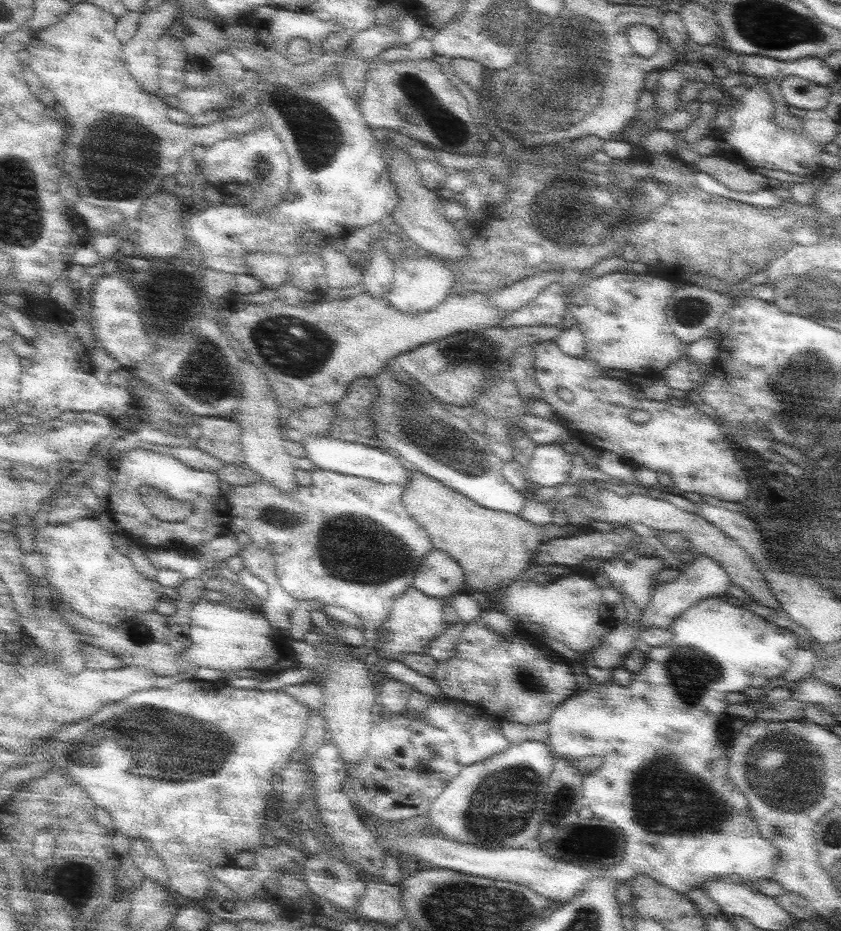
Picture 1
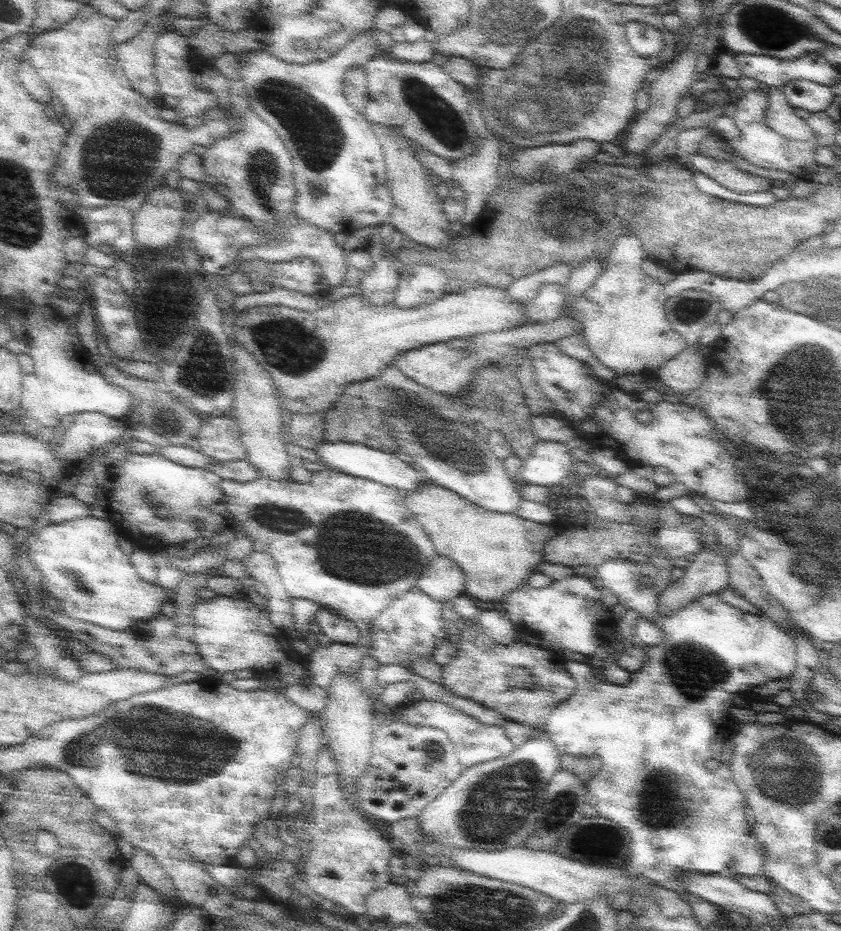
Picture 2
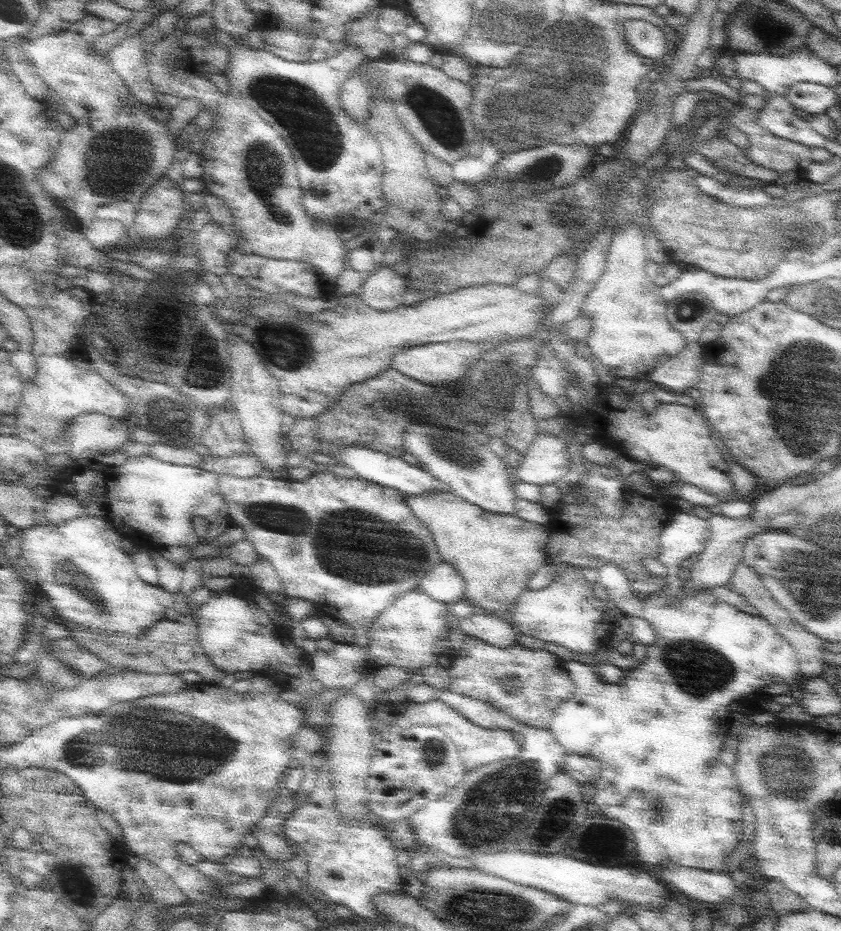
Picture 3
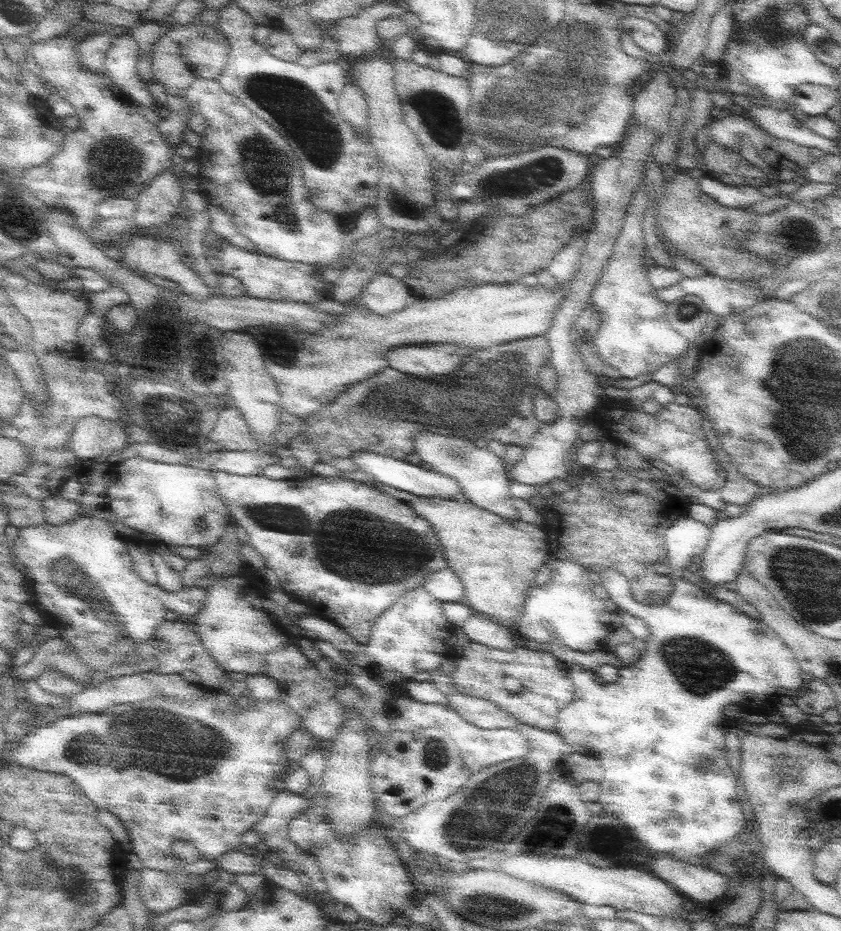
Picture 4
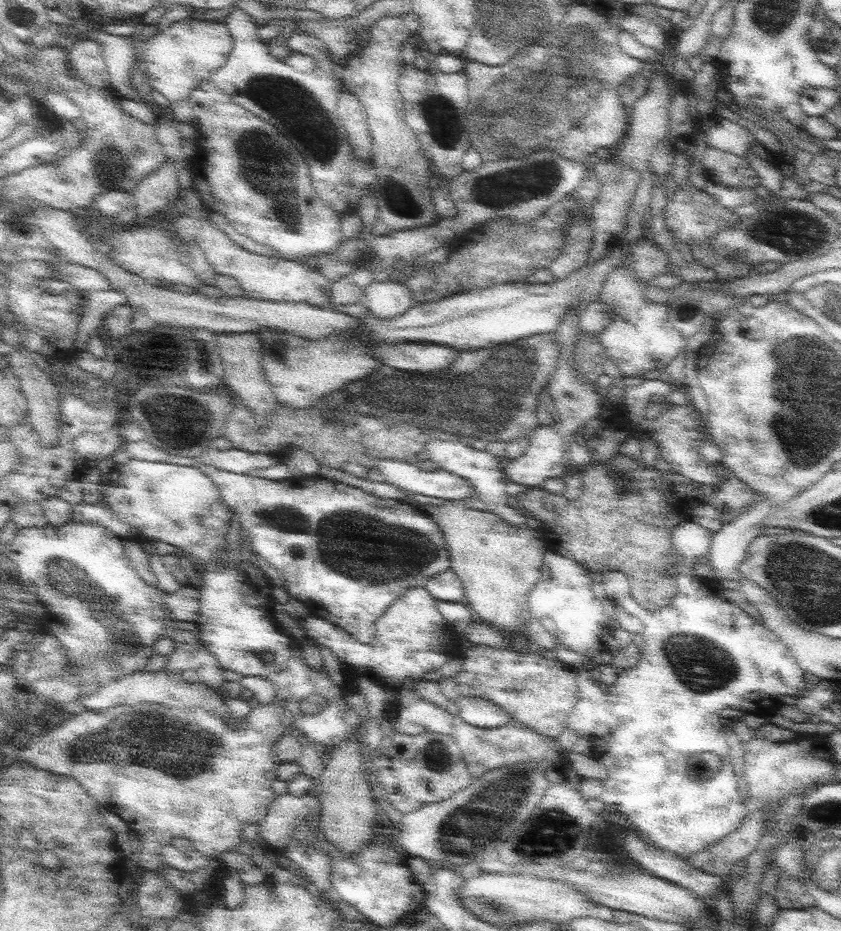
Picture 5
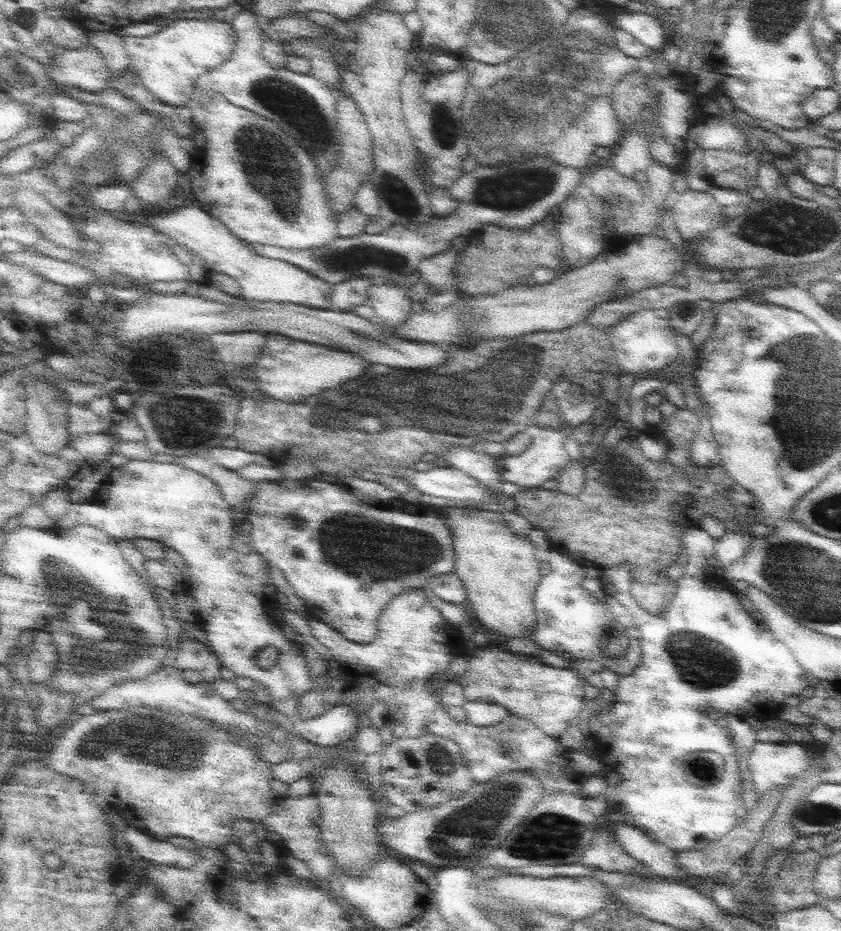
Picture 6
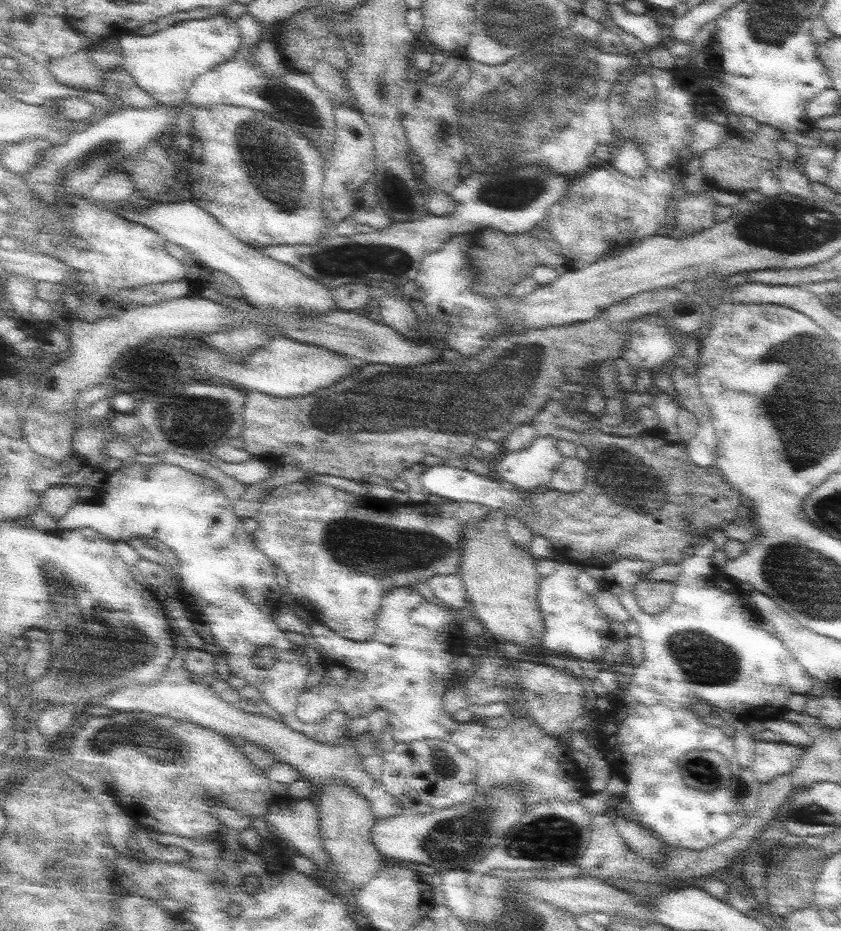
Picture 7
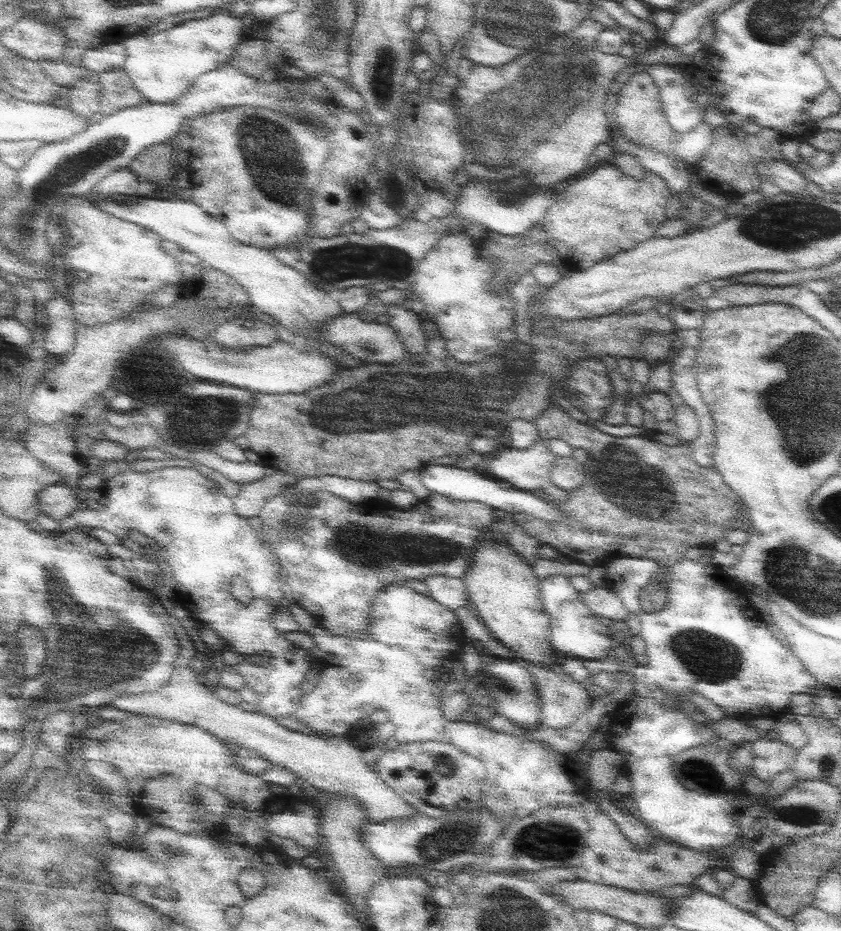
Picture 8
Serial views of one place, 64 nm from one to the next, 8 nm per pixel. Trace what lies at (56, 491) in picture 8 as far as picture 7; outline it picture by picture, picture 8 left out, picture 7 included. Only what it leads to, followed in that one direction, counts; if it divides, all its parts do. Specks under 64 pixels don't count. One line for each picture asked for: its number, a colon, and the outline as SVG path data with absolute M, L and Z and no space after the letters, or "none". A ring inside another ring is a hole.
7: M59 484L59 486L51 486L49 490L45 490L37 506L45 510L53 520L59 520L75 504L79 504L79 486Z

